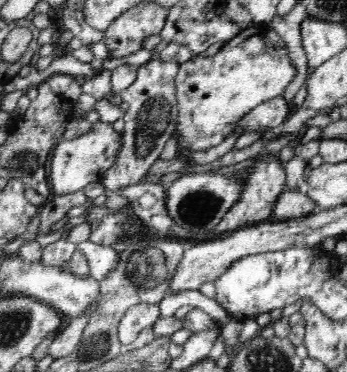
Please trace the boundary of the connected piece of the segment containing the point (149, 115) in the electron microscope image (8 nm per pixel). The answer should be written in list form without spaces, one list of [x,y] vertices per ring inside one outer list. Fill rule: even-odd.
[[[150,60],[138,69],[136,80],[120,93],[124,107],[124,128],[121,131],[121,146],[112,163],[101,179],[105,190],[113,193],[121,188],[143,184],[151,165],[159,159],[166,141],[176,135],[178,125],[178,100],[176,100],[176,77],[180,65],[166,61]]]

